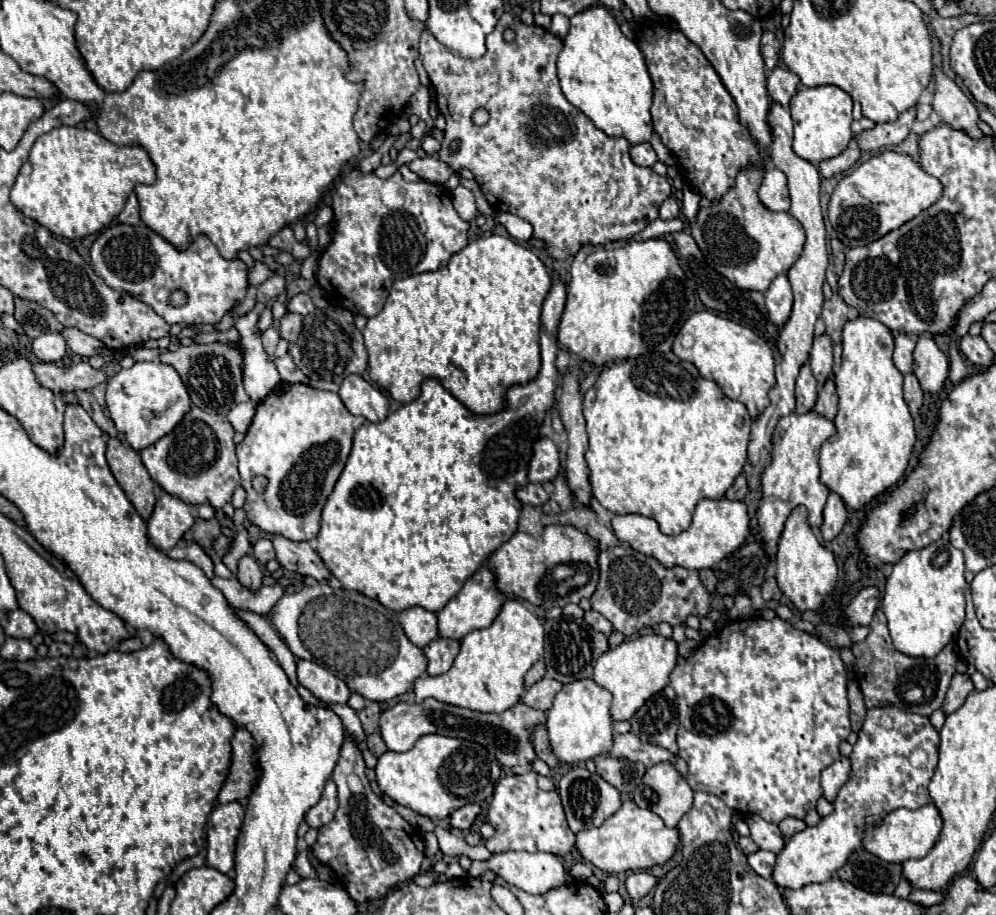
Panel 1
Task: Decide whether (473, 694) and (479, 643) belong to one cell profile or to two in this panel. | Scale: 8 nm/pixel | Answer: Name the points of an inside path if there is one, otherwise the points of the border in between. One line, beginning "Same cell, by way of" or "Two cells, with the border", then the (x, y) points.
Same cell, by way of (480, 670)

